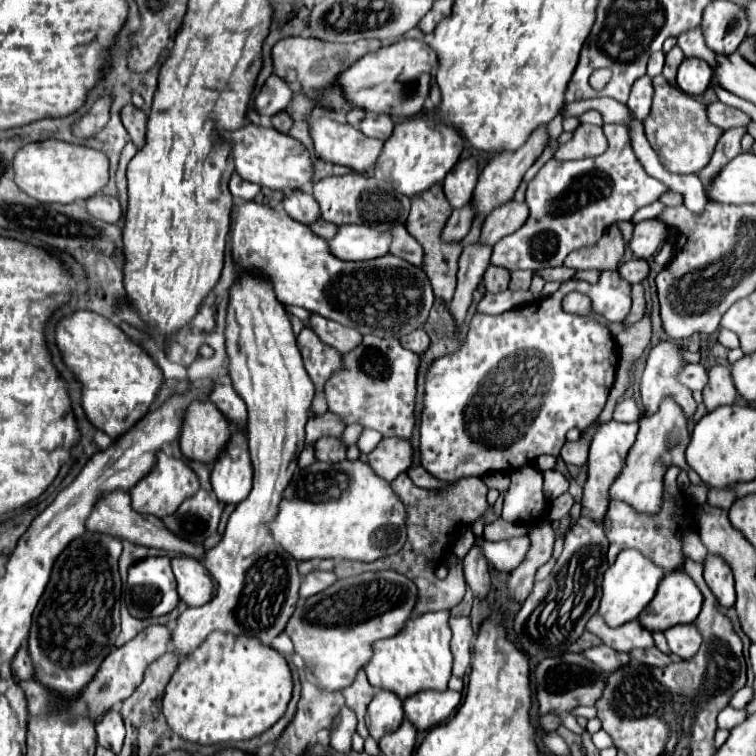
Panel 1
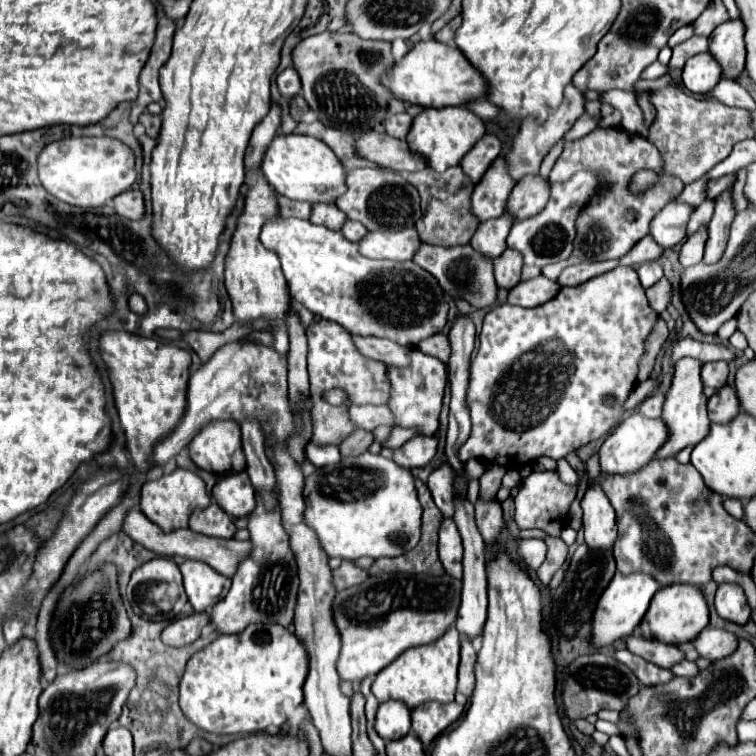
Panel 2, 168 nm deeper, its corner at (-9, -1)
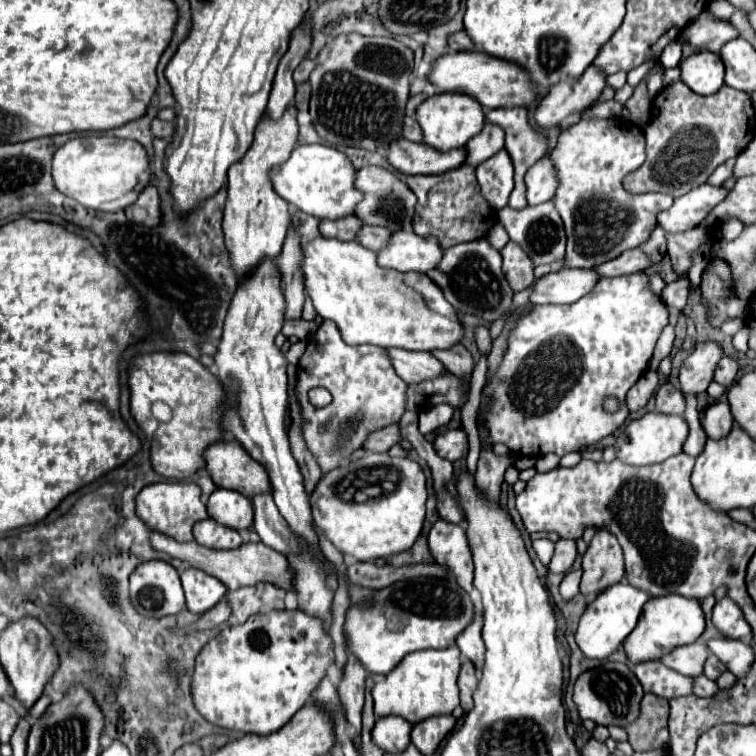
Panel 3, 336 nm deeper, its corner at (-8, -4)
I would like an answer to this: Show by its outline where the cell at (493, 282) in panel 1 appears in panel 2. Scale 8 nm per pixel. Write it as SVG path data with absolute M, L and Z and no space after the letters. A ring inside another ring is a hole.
M506 250L500 258L494 262L494 276L498 288L510 290L520 282L520 270L522 270L522 258L516 254L516 250Z

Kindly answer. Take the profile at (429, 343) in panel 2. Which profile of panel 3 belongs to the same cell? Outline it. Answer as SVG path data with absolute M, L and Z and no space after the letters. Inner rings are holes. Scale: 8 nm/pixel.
M455 345L451 349L445 351L433 351L433 355L445 365L445 369L449 373L453 373L455 377L471 377L475 361L471 357L471 353L463 347L463 345Z

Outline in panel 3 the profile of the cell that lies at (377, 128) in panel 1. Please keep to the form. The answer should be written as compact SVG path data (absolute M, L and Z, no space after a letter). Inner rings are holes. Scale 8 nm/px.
M411 117L405 119L405 125L403 125L403 137L409 139L409 141L423 141L423 131L419 127L419 123Z

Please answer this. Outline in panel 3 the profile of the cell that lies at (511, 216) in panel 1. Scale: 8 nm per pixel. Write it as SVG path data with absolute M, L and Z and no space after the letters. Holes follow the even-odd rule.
M549 157L539 159L525 175L527 183L527 201L529 205L539 205L549 199L553 199L559 181L557 181L557 169Z

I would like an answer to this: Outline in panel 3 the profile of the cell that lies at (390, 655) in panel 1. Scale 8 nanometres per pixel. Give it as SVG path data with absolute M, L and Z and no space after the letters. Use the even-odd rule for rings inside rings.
M455 645L447 649L415 651L407 655L401 661L401 665L385 677L385 681L373 687L375 715L377 717L399 715L411 725L433 715L449 715L459 705L459 687L457 687L459 667L461 667L459 649Z

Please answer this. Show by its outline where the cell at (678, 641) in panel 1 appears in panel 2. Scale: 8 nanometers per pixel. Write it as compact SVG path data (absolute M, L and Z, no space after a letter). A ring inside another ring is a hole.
M704 628L692 640L692 644L702 658L720 660L720 658L732 654L732 650L736 650L736 636L732 632L720 630L720 628Z

